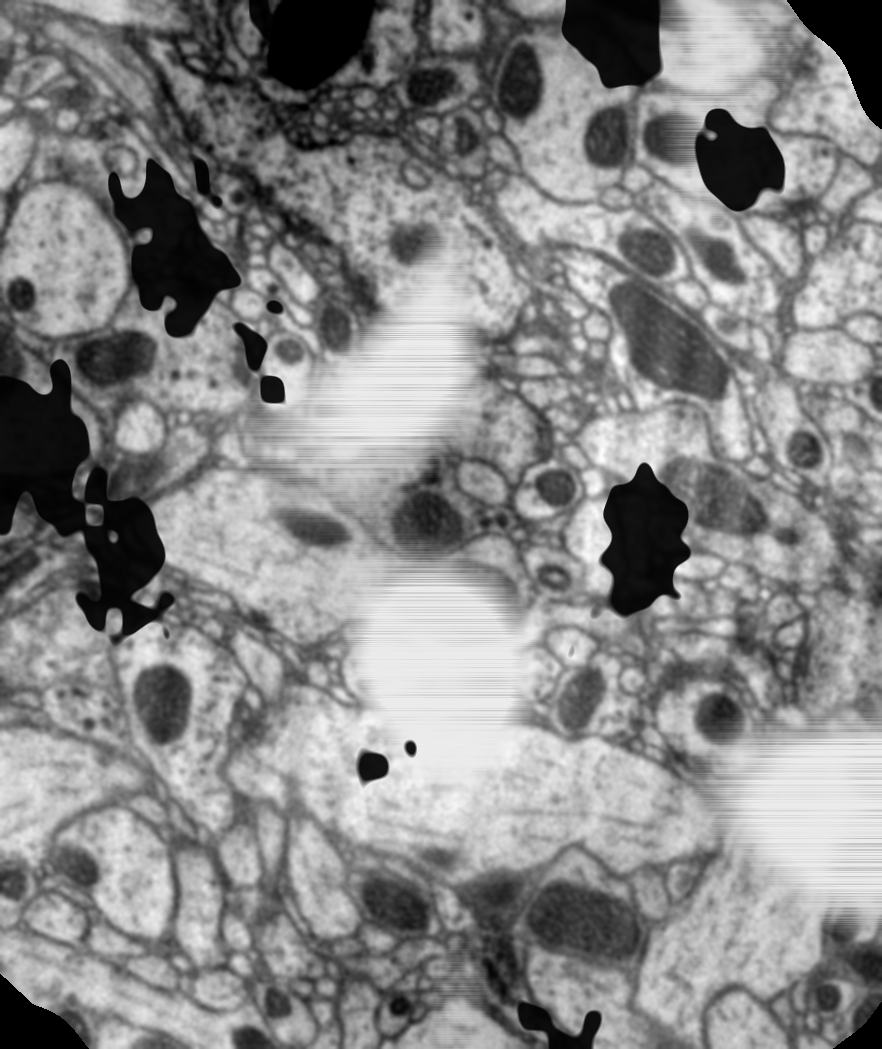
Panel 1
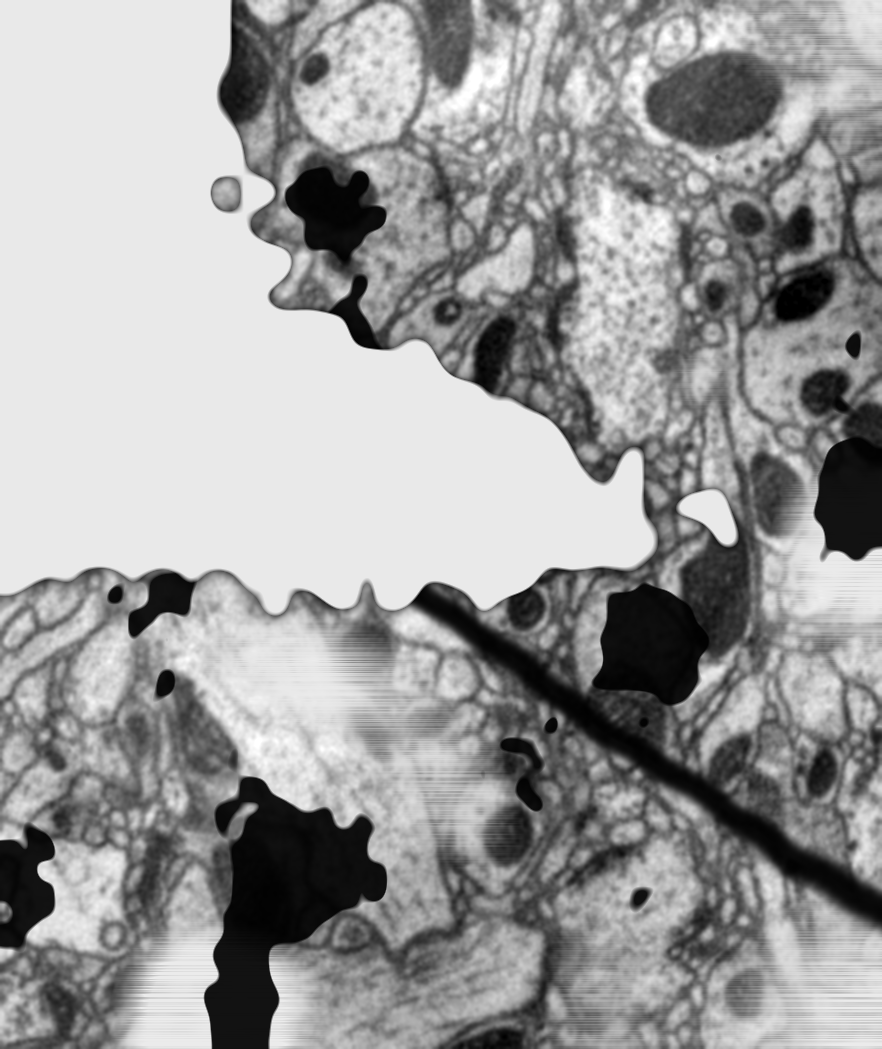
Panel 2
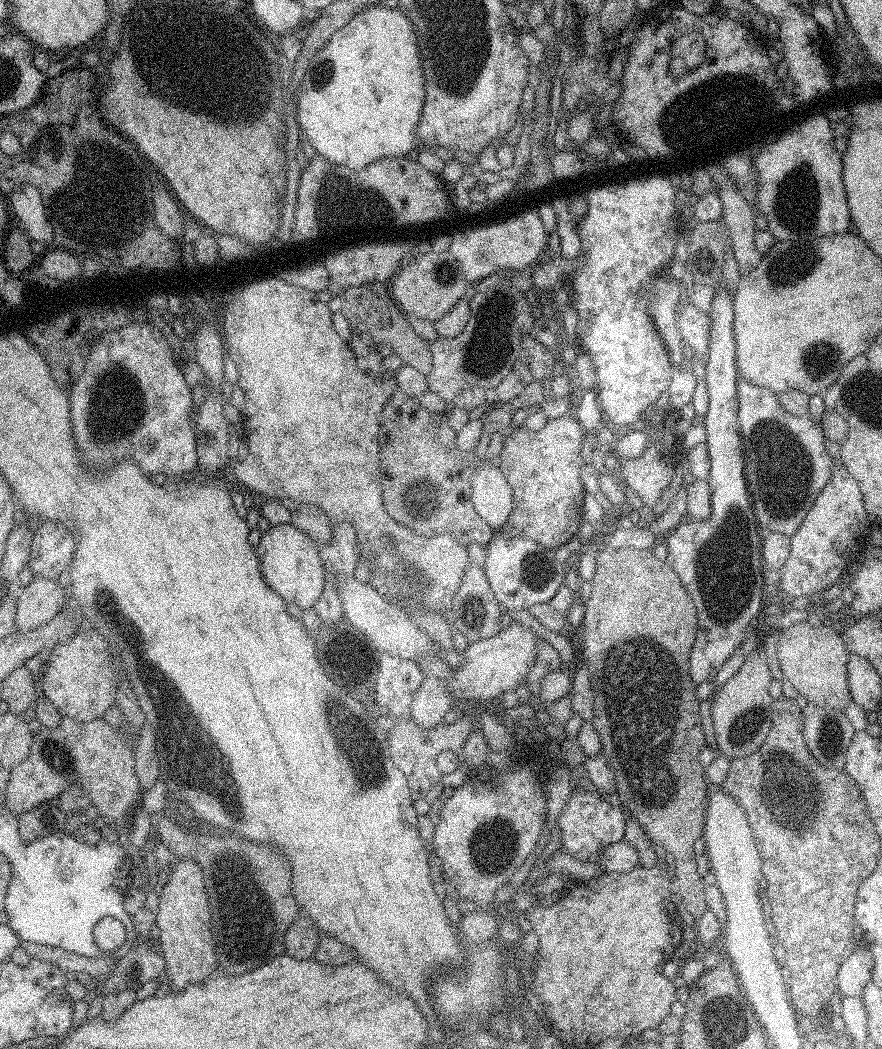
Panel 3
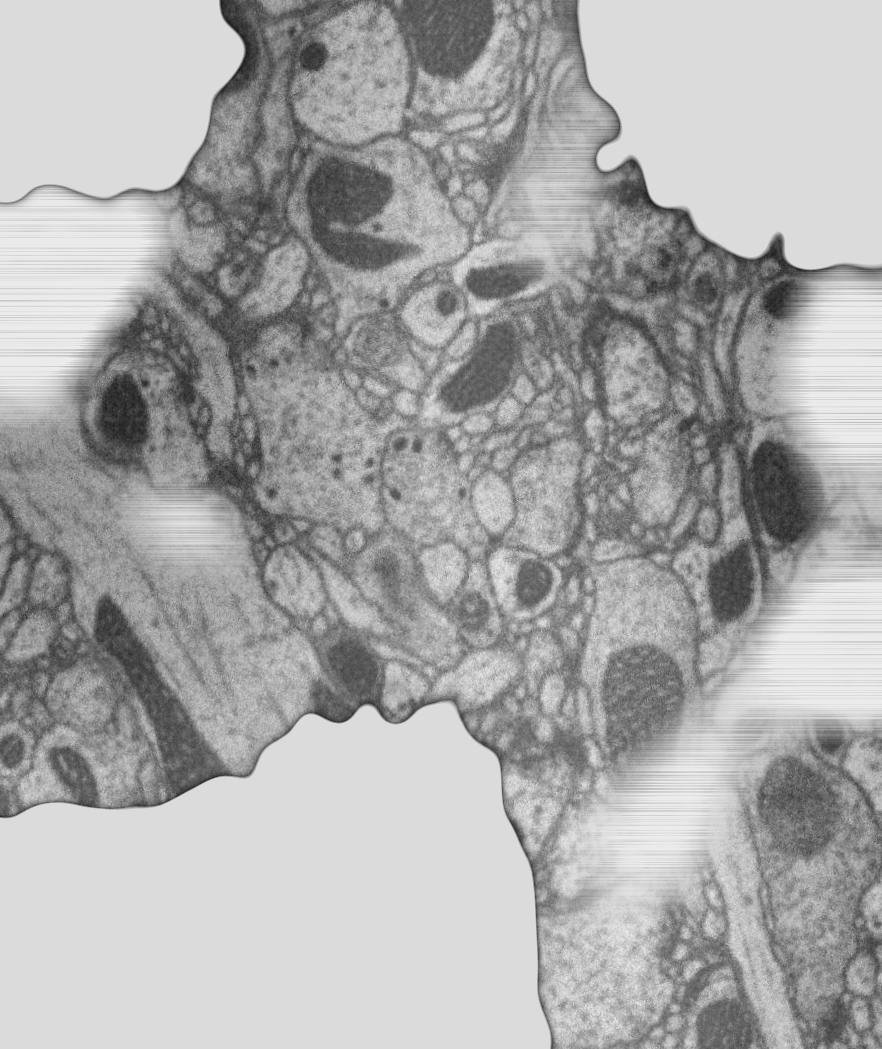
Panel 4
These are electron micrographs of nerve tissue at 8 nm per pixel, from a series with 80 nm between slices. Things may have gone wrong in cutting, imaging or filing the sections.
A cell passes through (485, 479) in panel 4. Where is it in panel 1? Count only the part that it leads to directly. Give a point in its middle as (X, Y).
(480, 480)

